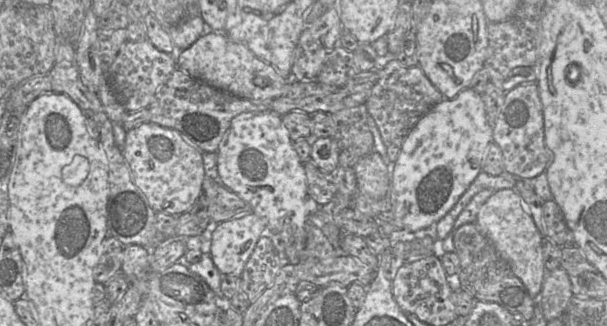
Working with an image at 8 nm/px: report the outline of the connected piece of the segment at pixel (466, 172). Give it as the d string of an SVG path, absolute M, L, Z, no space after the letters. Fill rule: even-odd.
M470 87L452 99L444 98L410 130L397 160L392 164L390 199L395 217L405 229L426 229L444 217L482 171L487 148L492 140L492 128L487 118L482 94Z

